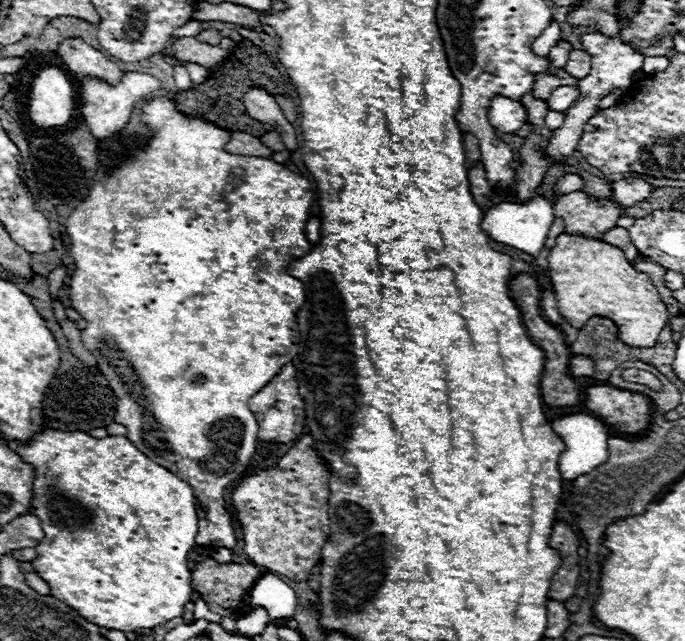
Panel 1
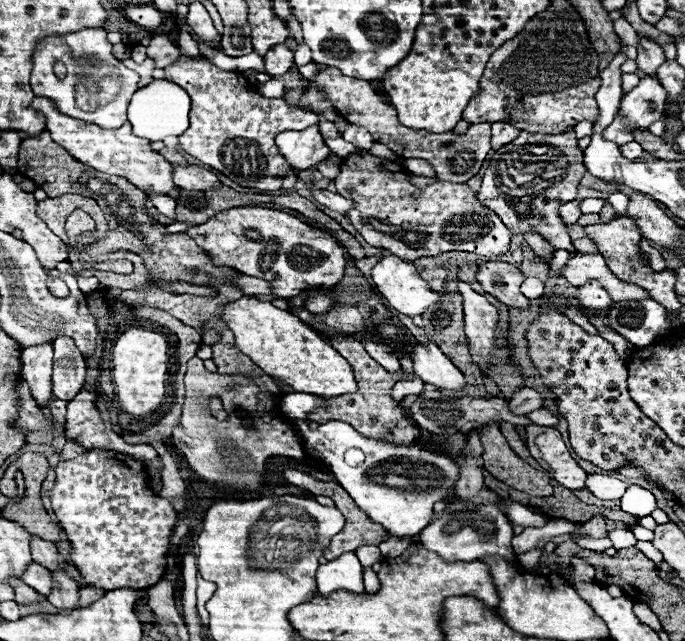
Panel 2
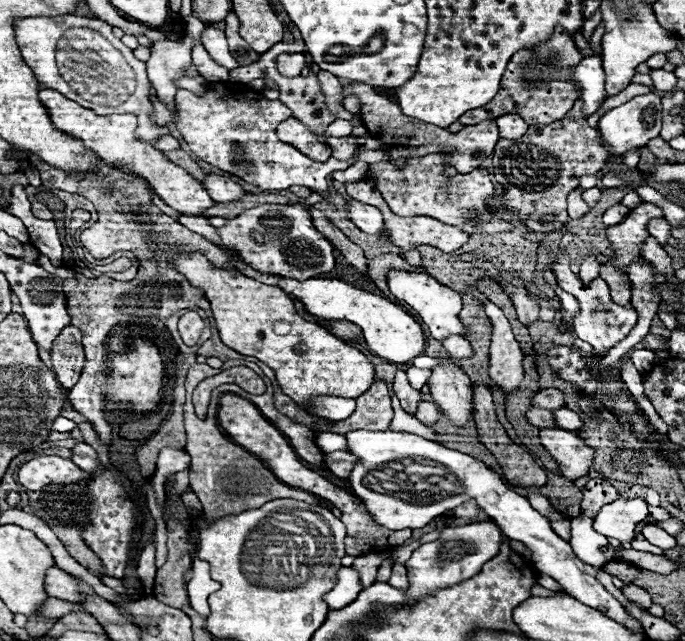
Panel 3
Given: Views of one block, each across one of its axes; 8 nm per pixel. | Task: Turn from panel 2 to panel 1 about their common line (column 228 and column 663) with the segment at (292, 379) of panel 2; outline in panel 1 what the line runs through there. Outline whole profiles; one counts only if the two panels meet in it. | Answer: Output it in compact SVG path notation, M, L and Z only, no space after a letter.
M560 234L556 246L550 250L550 272L558 298L558 312L574 328L582 328L590 316L602 316L618 326L620 342L636 348L650 348L668 322L668 308L660 300L652 280L634 270L624 252L612 244Z

